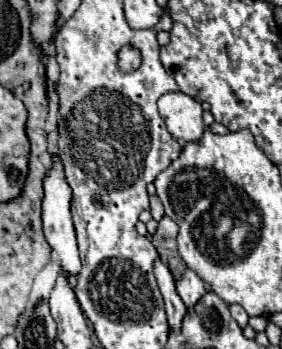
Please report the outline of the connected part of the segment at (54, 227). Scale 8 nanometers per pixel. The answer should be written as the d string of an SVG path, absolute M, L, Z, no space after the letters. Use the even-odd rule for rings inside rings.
M60 156L52 158L50 170L44 178L44 202L42 202L42 228L44 228L44 236L46 242L50 244L52 252L58 256L60 266L64 276L68 276L70 280L74 280L80 272L80 258L78 258L78 246L76 246L76 232L74 232L74 224L72 224L72 214L70 214L70 200L72 200L72 190L64 178L64 168L62 168L62 160Z

